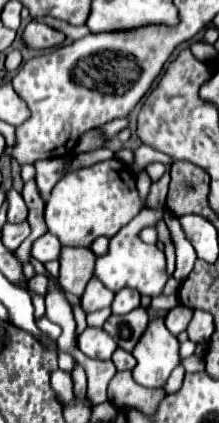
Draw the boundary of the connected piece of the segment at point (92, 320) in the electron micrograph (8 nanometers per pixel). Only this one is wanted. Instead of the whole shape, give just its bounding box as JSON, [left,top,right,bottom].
[87,307,111,327]

